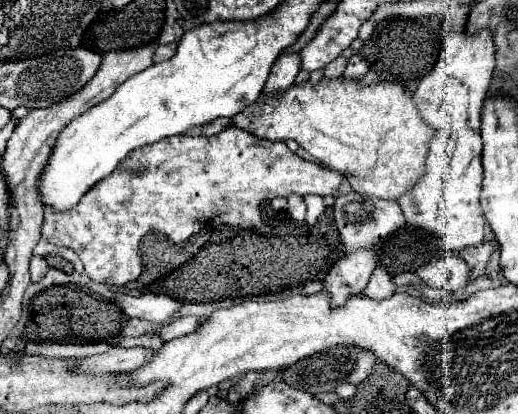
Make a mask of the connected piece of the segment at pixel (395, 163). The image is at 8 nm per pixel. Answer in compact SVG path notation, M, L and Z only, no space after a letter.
M343 75L335 79L321 79L315 85L311 81L293 83L289 89L277 95L261 93L251 107L231 117L231 125L269 141L293 139L313 159L335 171L347 173L353 191L379 199L399 199L405 191L411 191L415 187L415 183L425 175L429 141L435 135L435 129L421 119L411 93L401 83L379 81L361 85L359 79L347 79Z

